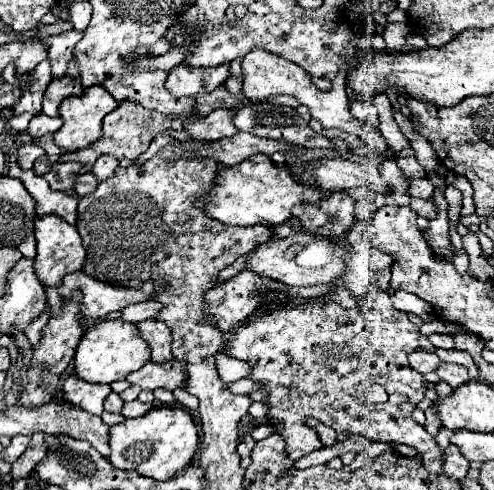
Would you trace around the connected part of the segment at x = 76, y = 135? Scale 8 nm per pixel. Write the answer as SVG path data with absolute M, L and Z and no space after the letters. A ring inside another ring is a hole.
M96 84L94 88L84 88L82 96L70 96L60 104L64 124L54 134L54 142L68 152L92 144L102 134L102 118L116 108L118 102L104 86Z

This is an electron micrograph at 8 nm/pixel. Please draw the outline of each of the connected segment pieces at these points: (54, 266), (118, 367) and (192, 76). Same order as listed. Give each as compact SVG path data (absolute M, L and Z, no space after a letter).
M52 214L52 216L42 216L34 222L34 234L38 242L38 254L34 260L34 268L44 286L58 286L66 274L82 270L84 260L86 260L86 250L82 246L76 226Z
M100 320L94 326L90 326L80 338L78 350L74 354L74 372L86 382L112 384L116 380L124 380L130 372L142 368L148 360L150 360L148 344L132 322Z
M180 64L168 72L166 90L172 92L172 96L176 98L196 96L212 92L214 88L222 86L228 76L230 76L230 64L220 64L212 68L188 68Z

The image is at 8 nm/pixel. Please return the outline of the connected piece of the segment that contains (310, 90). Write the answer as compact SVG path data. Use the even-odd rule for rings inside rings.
M256 48L248 56L244 56L242 68L244 68L244 88L242 88L242 92L244 92L246 98L260 98L260 100L264 100L268 96L294 96L300 104L304 104L310 110L312 118L318 120L324 128L336 128L336 130L342 130L346 134L358 136L372 154L384 156L388 160L396 160L398 158L398 154L390 150L390 146L386 144L386 140L382 138L382 134L376 128L364 126L358 118L354 118L350 114L350 96L348 96L346 89L348 69L344 58L340 60L339 64L341 71L333 80L332 88L328 92L318 90L310 82L310 76L300 66L296 66L296 64L292 64L292 62L280 58L280 56L272 56L270 52L264 52L260 48Z

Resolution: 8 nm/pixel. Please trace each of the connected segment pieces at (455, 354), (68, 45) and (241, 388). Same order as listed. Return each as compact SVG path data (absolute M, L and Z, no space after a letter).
M436 350L438 358L442 362L454 362L454 364L460 364L468 370L470 378L472 380L478 380L478 366L474 364L474 360L466 354L466 352L460 352L460 350Z
M70 30L70 32L62 32L58 36L44 38L44 42L48 44L46 52L48 52L48 60L50 60L54 78L62 78L66 74L68 62L72 60L72 50L74 50L76 42L80 40L80 36L82 36L82 32Z
M242 378L242 380L236 380L236 382L232 382L232 384L226 384L228 386L228 390L230 392L234 392L234 394L252 394L254 390L258 390L256 388L256 384L252 382L252 380L248 380L248 378Z

